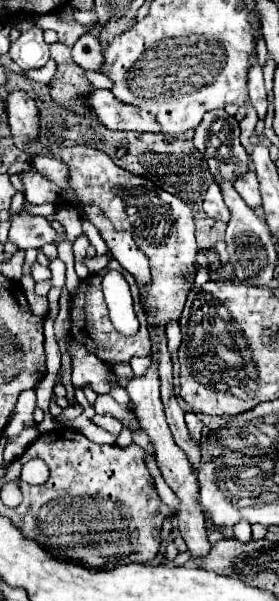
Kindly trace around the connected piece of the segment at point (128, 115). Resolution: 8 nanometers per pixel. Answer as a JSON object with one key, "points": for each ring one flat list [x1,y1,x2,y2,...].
{"points":[[91,90,91,98,87,98,87,102,89,100,91,100,91,110,95,110,95,118,111,130,137,130,137,132,159,132,161,130,151,114,147,114,141,108,117,102,111,90]]}

